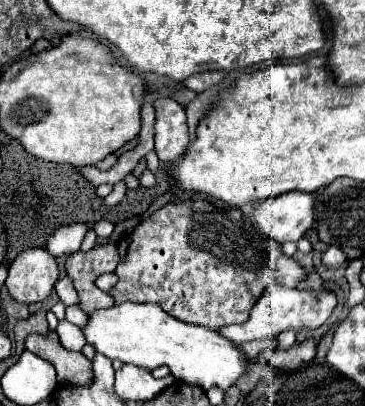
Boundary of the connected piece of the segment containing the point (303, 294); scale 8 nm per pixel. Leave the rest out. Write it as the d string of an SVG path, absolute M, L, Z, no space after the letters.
M272 284L264 290L264 294L258 298L254 308L250 310L250 318L244 324L232 324L220 328L220 332L230 338L236 344L244 344L256 338L276 338L284 330L294 332L312 332L320 322L326 322L336 306L336 294L334 292L310 292L310 290L290 290L280 284Z

